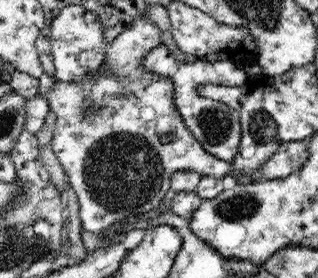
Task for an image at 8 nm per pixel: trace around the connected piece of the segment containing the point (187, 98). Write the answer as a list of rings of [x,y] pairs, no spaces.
[[[164,44],[154,47],[142,57],[144,70],[166,76],[174,84],[174,106],[178,108],[186,128],[192,136],[202,145],[202,148],[213,157],[224,162],[230,162],[238,155],[240,141],[242,139],[241,118],[239,113],[225,103],[204,98],[196,92],[198,85],[224,85],[240,86],[248,77],[246,71],[228,61],[207,62],[198,58],[193,63],[180,62],[173,52],[170,52]]]

